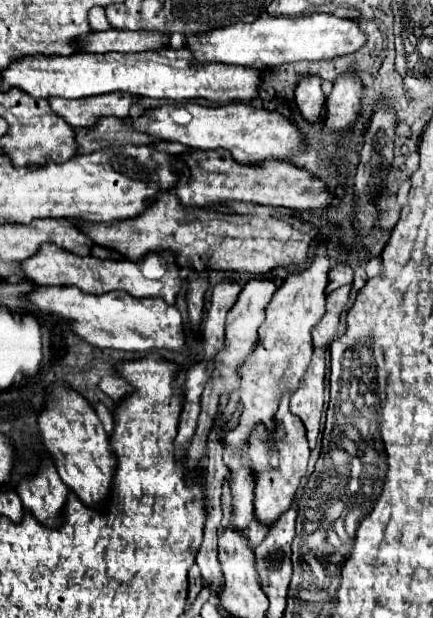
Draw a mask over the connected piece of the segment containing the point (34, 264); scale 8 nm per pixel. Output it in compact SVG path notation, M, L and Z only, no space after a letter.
M43 244L37 254L21 262L21 270L25 272L25 278L31 284L39 286L77 286L89 294L105 294L111 290L125 290L133 294L135 298L149 298L149 286L153 286L155 296L159 296L161 280L147 280L141 274L141 268L137 262L131 260L99 260L93 256L77 256L69 254L67 250L61 250L53 244Z

